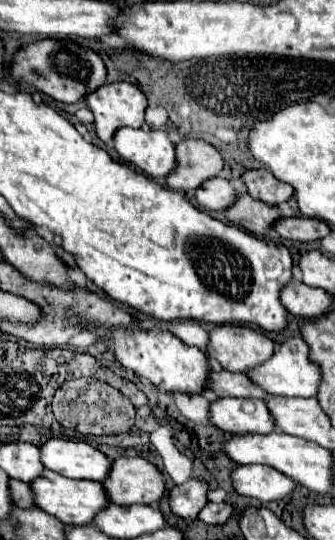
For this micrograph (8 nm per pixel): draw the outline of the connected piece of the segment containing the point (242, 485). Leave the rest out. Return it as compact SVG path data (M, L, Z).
M238 466L232 472L232 486L242 496L274 502L292 494L296 482L270 466Z

